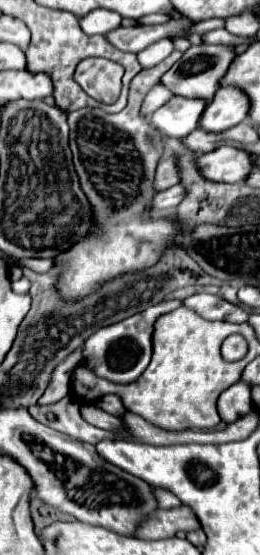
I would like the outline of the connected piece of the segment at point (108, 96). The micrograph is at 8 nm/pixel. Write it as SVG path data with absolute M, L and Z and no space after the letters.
M86 58L78 64L74 78L98 102L116 102L122 74L122 66L108 58Z

